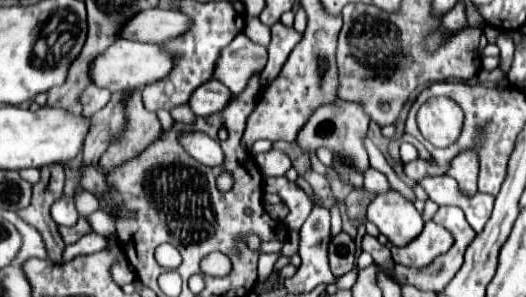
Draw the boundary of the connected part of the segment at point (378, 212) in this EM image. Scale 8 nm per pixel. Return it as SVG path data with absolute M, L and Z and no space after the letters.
M395 190L377 194L369 204L367 218L393 246L407 246L425 226L417 208Z

